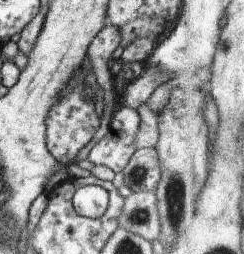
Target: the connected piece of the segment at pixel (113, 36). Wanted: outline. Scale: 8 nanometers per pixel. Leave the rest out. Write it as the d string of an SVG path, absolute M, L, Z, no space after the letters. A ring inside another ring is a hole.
M106 25L94 38L88 49L90 69L102 90L115 89L115 76L110 73L112 63L110 54L118 48L120 42L118 28Z

